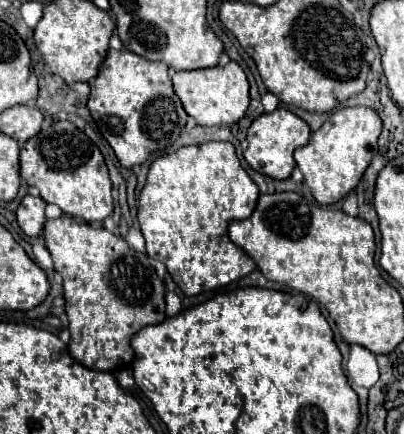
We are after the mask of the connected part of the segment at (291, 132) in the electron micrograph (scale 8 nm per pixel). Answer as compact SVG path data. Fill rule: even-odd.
M279 107L273 113L263 113L261 117L257 117L249 131L247 131L247 149L245 149L245 161L261 175L267 175L271 179L289 179L291 171L295 169L295 159L293 159L293 151L297 147L303 147L305 141L311 139L311 129L309 125L299 119L297 115L293 115L291 111Z

